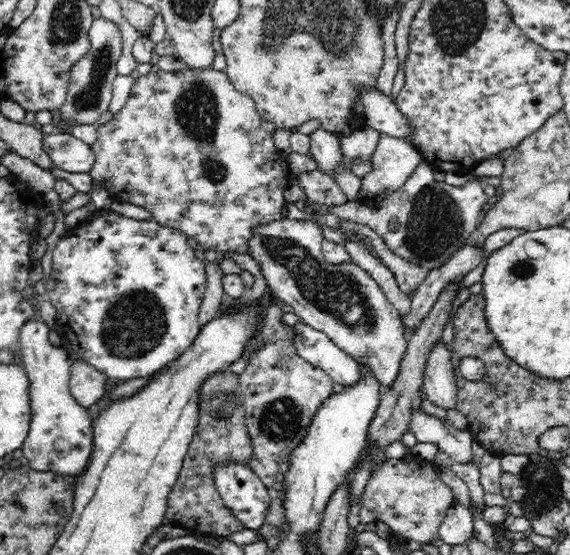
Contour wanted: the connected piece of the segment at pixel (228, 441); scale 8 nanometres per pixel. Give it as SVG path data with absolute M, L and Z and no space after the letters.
M223 370L211 375L200 384L198 390L198 420L196 420L196 432L192 436L186 456L182 462L182 468L176 484L172 486L170 494L166 496L167 510L164 521L170 525L176 525L184 530L185 534L212 536L218 539L228 539L231 534L239 533L245 528L244 524L232 514L226 507L223 498L219 495L215 486L215 468L222 463L240 463L250 467L253 446L247 432L247 424L244 420L245 402L240 388L239 376L235 373Z

